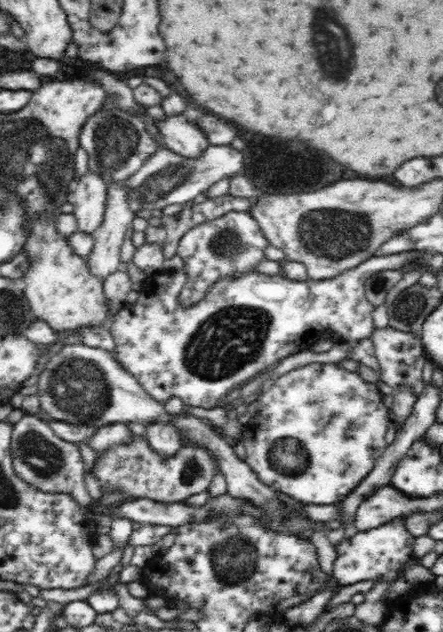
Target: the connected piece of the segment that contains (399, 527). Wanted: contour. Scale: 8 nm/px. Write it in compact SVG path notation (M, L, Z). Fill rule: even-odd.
M394 518L378 528L360 531L351 538L336 544L337 557L333 562L333 575L339 585L354 584L363 580L389 582L400 578L399 574L408 567L413 558L415 536L406 528L407 518Z

